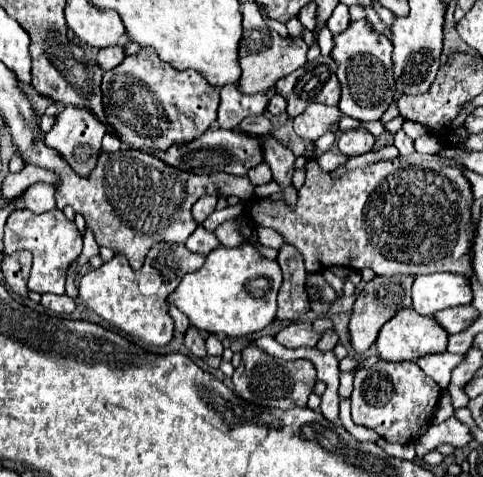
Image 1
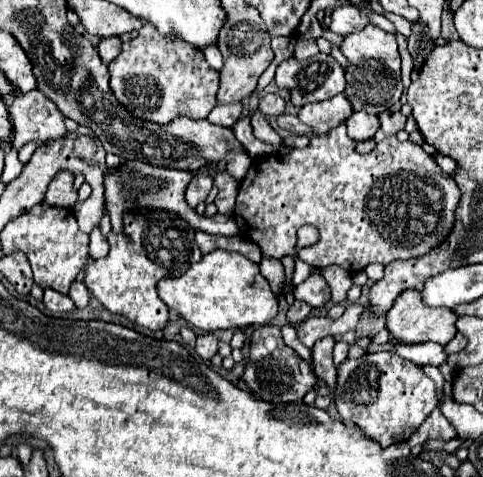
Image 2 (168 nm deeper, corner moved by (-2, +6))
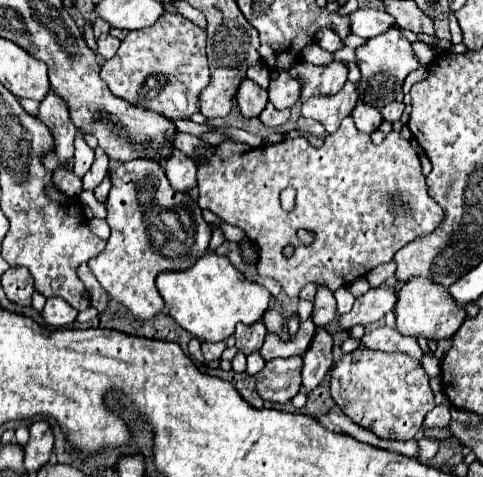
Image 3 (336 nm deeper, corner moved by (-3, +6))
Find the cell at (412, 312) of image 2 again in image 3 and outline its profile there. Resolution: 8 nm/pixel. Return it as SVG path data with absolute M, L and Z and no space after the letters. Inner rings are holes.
M416 277L402 285L402 289L398 291L398 303L394 307L394 313L396 313L396 329L402 335L412 335L412 337L424 335L426 339L436 339L436 341L450 339L466 319L464 307L460 307L442 285L426 281L424 277Z

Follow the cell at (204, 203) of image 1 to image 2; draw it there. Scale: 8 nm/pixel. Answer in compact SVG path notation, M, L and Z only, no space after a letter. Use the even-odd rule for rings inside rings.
M205 173L197 175L195 181L191 181L191 185L187 187L187 203L191 207L197 207L199 203L205 203L211 187L213 187L213 179L211 177L207 177Z

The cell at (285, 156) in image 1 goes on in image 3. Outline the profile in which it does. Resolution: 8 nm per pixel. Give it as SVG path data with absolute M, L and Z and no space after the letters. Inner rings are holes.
M244 79L236 93L236 103L244 117L258 117L260 111L268 103L268 93L260 85L256 85L252 79Z

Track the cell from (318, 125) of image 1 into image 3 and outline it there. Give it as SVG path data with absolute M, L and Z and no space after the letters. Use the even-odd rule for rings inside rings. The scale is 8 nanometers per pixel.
M346 81L346 85L336 95L310 97L308 101L304 101L302 115L320 121L328 133L334 133L340 127L340 121L352 113L356 103L358 103L356 85Z

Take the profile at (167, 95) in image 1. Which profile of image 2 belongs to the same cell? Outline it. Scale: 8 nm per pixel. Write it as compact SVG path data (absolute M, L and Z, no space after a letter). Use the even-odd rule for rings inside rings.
M143 25L139 35L123 43L121 53L109 63L111 91L117 101L135 117L159 125L167 125L177 117L207 119L217 105L219 73L211 69L205 57L191 53L179 41L167 41L153 25Z

